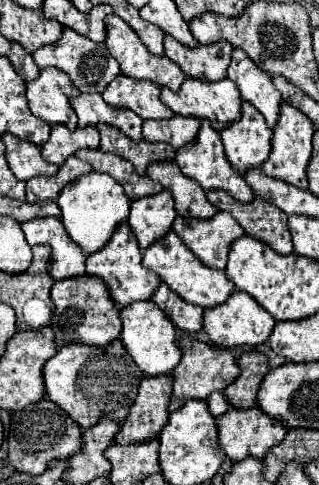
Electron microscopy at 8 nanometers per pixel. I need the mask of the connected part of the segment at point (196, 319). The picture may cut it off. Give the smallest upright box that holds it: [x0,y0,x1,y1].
[151,283,203,333]

